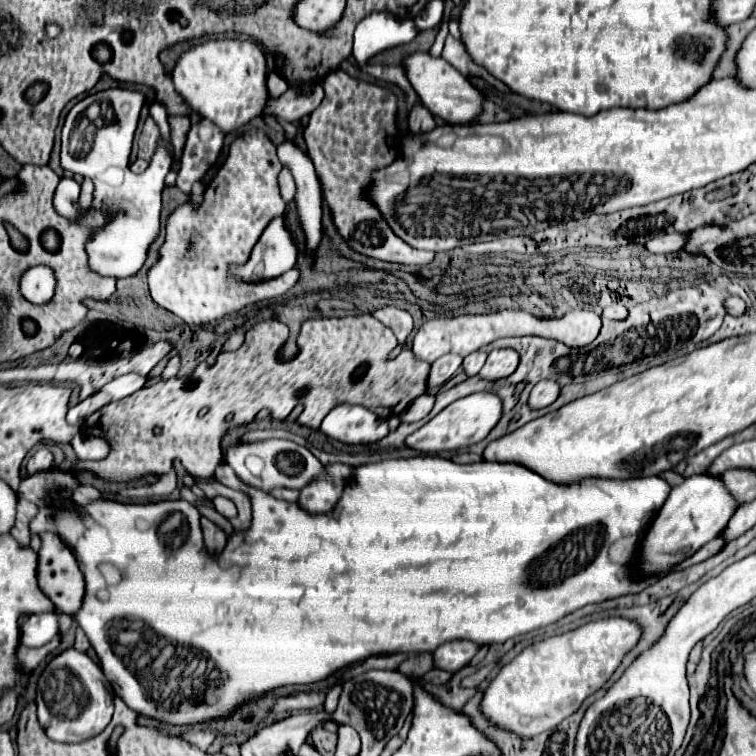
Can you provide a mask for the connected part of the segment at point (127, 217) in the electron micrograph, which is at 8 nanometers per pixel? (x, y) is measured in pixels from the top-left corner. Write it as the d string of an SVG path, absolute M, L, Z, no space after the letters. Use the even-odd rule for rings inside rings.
M119 87L87 95L77 105L73 105L61 131L61 167L75 175L89 177L95 183L93 203L89 209L112 213L110 222L95 231L87 242L89 269L103 277L123 279L141 269L147 257L147 249L159 233L162 192L173 159L169 156L167 144L160 139L146 171L142 174L129 171L133 133L137 129L139 109L143 103L143 93ZM89 105L97 107L97 111L91 115L87 113ZM83 123L91 123L87 135L83 135Z

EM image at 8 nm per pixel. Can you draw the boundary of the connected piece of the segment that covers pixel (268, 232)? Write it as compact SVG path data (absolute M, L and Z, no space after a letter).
M279 215L265 227L249 261L243 265L233 265L233 277L241 281L267 281L271 277L279 277L285 271L289 271L295 265L295 261L297 261L297 243L293 241L289 229L285 227L285 217Z

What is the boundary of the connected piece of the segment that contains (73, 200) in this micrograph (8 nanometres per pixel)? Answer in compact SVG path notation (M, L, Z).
M61 179L53 195L55 211L69 221L79 221L79 217L83 215L83 209L79 207L79 195L81 185L75 179Z

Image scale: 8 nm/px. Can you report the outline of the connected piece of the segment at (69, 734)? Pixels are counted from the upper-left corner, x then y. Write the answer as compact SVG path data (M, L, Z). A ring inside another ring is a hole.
M67 649L57 655L41 673L37 691L37 717L45 733L59 743L81 743L99 735L113 715L113 687L101 667L77 649Z

